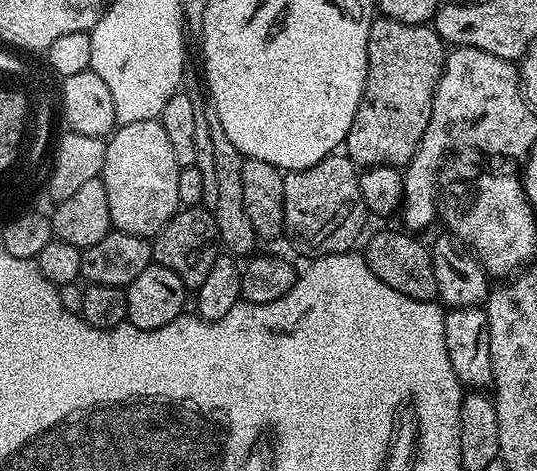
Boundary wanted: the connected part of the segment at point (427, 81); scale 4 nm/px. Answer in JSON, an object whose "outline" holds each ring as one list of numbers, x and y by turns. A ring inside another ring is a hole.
{"outline":[[375,18,368,33,368,73,360,105,352,117,345,154,359,168,405,168,412,161,424,129,432,117,432,101,448,51,430,25,404,25,395,19]]}

